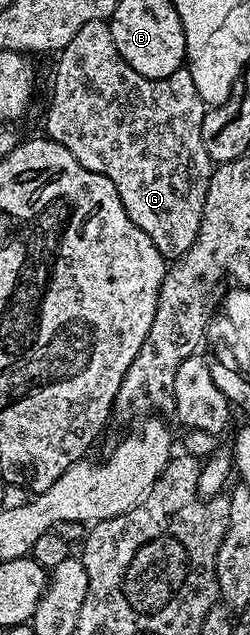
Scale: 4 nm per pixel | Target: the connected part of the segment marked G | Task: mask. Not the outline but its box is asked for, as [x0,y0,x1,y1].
[44,20,215,258]

